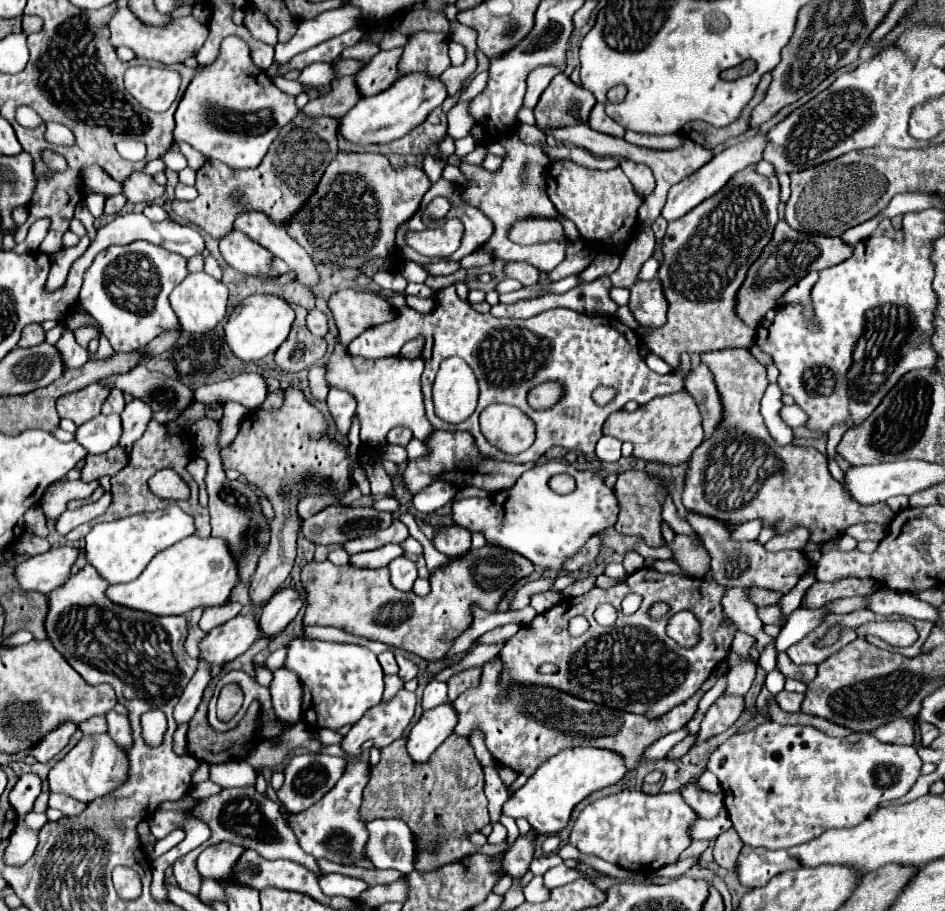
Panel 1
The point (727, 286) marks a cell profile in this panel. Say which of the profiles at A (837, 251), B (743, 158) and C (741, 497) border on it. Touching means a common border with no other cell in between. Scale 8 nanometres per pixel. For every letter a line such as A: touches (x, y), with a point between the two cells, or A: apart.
A: touches (745, 278)
B: touches (712, 195)
C: touches (725, 348)

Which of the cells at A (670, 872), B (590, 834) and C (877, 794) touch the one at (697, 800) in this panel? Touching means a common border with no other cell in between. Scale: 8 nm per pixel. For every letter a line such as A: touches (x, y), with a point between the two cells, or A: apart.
A: apart
B: touches (687, 804)
C: touches (723, 799)

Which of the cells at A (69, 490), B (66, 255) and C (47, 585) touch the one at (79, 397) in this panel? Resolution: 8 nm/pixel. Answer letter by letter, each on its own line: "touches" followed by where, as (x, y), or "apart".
A: apart
B: apart
C: apart

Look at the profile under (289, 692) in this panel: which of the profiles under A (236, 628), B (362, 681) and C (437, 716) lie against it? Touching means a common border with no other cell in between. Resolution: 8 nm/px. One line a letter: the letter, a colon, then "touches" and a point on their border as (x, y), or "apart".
A: apart
B: touches (301, 686)
C: apart

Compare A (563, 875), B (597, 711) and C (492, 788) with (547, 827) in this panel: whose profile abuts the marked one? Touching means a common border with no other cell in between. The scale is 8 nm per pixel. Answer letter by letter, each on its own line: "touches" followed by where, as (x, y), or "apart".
A: apart
B: touches (584, 746)
C: touches (504, 803)

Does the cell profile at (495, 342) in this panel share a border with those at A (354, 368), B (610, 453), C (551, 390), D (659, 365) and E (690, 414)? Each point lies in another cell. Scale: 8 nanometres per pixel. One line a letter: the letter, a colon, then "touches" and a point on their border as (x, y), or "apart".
A: touches (423, 395)
B: touches (595, 445)
C: touches (539, 384)
D: touches (654, 371)
E: touches (663, 395)

